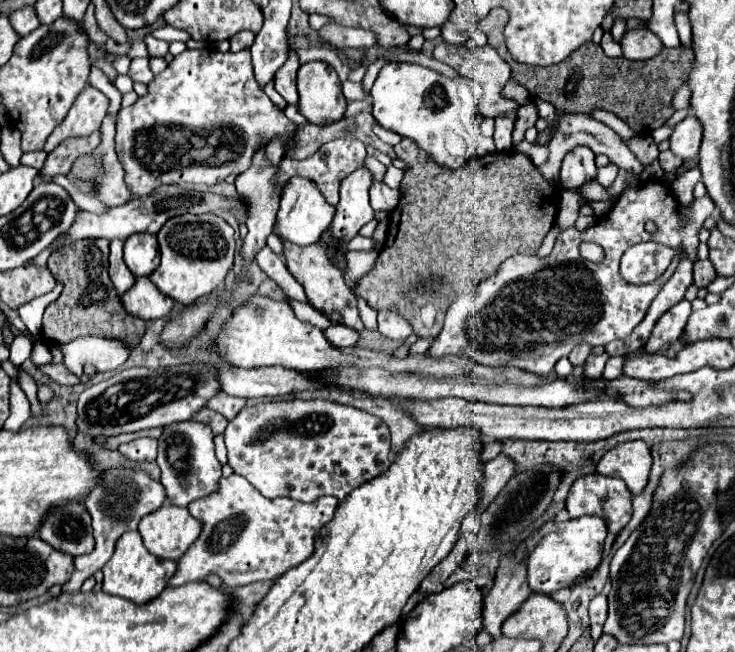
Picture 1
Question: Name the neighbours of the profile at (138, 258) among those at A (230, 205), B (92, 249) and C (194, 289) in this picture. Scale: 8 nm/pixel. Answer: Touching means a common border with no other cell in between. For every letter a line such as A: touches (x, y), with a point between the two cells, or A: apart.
A: touches (139, 232)
B: apart
C: touches (159, 254)

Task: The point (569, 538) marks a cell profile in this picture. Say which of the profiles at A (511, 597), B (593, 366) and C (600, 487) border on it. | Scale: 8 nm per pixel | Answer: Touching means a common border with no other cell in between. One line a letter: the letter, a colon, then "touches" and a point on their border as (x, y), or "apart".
A: touches (526, 577)
B: apart
C: touches (595, 516)

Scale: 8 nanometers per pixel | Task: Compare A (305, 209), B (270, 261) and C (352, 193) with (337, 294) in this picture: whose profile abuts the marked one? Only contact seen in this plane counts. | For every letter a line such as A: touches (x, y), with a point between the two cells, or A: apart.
A: touches (301, 246)
B: touches (295, 280)
C: touches (327, 256)

